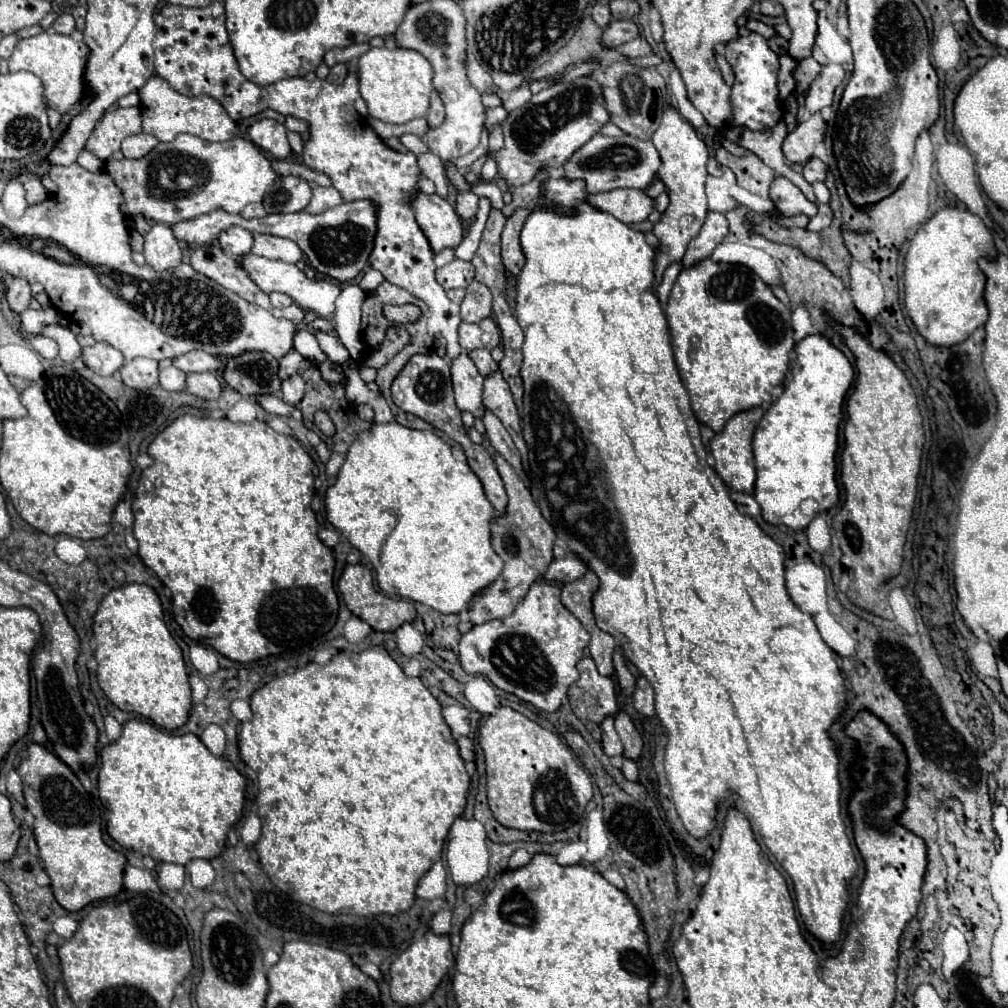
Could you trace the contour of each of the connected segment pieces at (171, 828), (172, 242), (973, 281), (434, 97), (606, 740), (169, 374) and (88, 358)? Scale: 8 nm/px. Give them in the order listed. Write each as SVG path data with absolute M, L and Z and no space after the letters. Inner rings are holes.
M129 720L119 740L107 744L101 752L99 798L107 808L107 832L123 848L151 856L157 862L187 864L195 858L213 860L226 846L229 830L243 813L245 778L237 768L219 756L213 756L195 734L169 734L151 722Z
M153 224L145 234L143 256L155 272L173 270L181 264L181 248L167 224Z
M947 206L925 222L905 256L905 308L917 332L933 346L955 346L987 322L983 300L985 276L977 266L981 256L995 256L993 236L979 216Z
M433 92L431 94L431 108L427 112L427 124L429 128L437 128L445 118L445 110L443 110L443 102L439 100L439 94Z
M613 718L603 720L601 730L603 730L603 740L601 740L601 744L603 744L605 754L607 754L607 756L617 756L617 754L621 754L621 752L623 752L623 744L621 744L621 740L619 740L615 728L613 728Z
M175 366L159 370L159 386L163 390L183 390L185 388L185 372Z
M97 342L89 348L83 348L83 362L99 376L113 376L125 362L123 354L107 342Z

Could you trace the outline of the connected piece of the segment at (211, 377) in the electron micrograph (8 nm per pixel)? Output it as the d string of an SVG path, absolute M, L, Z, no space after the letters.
M201 372L201 374L187 374L187 394L193 394L203 400L215 400L221 394L221 380L213 372Z

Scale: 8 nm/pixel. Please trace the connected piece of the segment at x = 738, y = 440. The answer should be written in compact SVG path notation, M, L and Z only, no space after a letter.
M753 408L749 412L739 412L731 420L727 420L725 428L715 434L715 438L709 442L709 450L715 458L715 472L721 476L721 480L731 488L739 492L753 492L755 484L755 462L753 462L753 448L751 448L751 438L753 432L763 416L761 408Z

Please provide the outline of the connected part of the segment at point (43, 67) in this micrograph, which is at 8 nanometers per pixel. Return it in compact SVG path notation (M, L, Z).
M41 32L31 38L23 38L17 42L11 58L9 58L9 72L27 70L33 72L43 82L43 100L49 108L57 110L59 114L79 110L87 100L83 98L87 88L83 84L83 68L87 60L87 46L85 42L77 42L73 36L57 34L57 32Z

